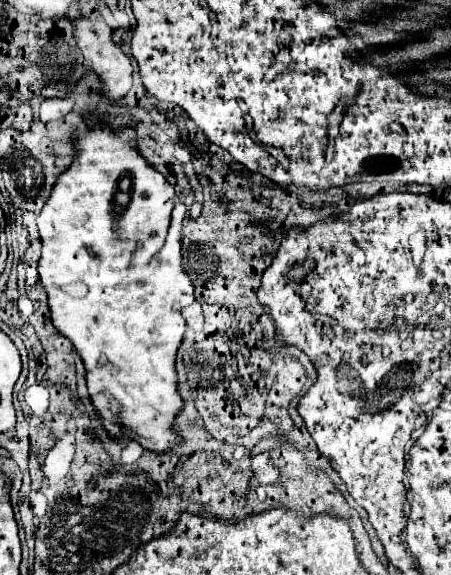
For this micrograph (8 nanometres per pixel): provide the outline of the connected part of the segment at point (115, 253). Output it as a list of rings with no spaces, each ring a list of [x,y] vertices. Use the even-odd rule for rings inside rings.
[[[111,116],[105,118],[109,122],[109,126],[103,128],[93,128],[87,134],[77,132],[77,148],[79,154],[75,156],[73,164],[69,166],[67,172],[63,172],[47,200],[47,204],[43,206],[41,214],[37,216],[37,226],[39,226],[39,234],[41,234],[41,242],[43,242],[43,252],[41,252],[41,260],[39,260],[39,276],[41,276],[41,284],[49,296],[49,308],[51,308],[51,320],[53,326],[73,342],[77,354],[83,358],[85,370],[87,370],[87,388],[89,388],[89,396],[93,398],[95,394],[109,394],[113,396],[113,406],[109,408],[109,412],[113,412],[115,424],[119,430],[107,430],[111,438],[121,438],[123,432],[133,434],[133,438],[151,452],[157,454],[165,454],[171,448],[179,446],[183,442],[183,438],[173,430],[175,426],[175,418],[183,408],[183,398],[177,390],[177,372],[175,372],[175,358],[177,358],[177,350],[181,346],[183,334],[185,334],[185,320],[181,316],[181,308],[193,304],[195,296],[193,296],[193,284],[189,280],[189,276],[185,274],[183,266],[181,266],[181,254],[173,252],[173,254],[161,254],[167,242],[167,234],[169,234],[169,224],[171,224],[171,212],[175,206],[175,190],[173,186],[165,180],[165,176],[161,172],[157,172],[133,146],[135,142],[135,130],[131,128],[131,120],[129,116]],[[71,284],[85,284],[87,286],[87,294],[83,298],[75,298],[69,294],[69,290],[65,290]]]

